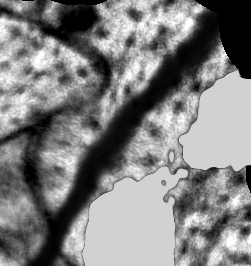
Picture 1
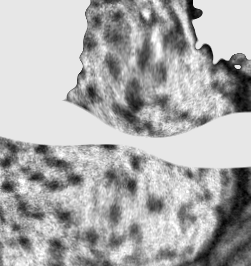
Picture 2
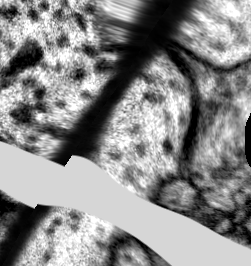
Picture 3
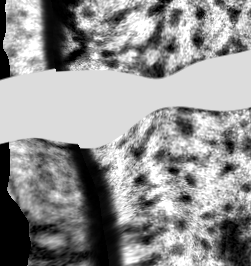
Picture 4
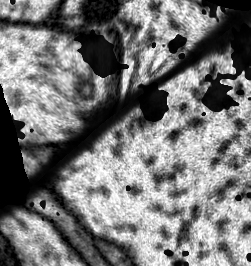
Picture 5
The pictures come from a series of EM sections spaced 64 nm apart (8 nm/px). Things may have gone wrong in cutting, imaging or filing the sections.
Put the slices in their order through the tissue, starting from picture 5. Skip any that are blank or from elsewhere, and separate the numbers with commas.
5, 2, 1, 4, 3

